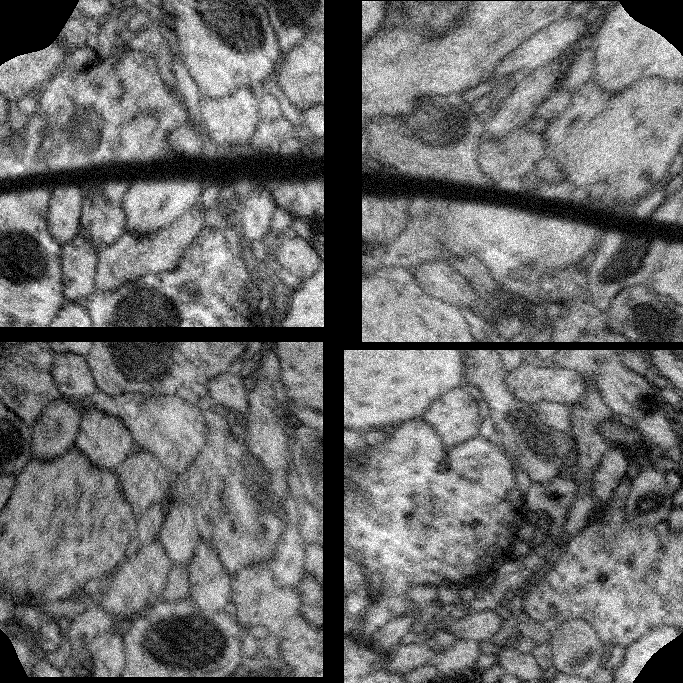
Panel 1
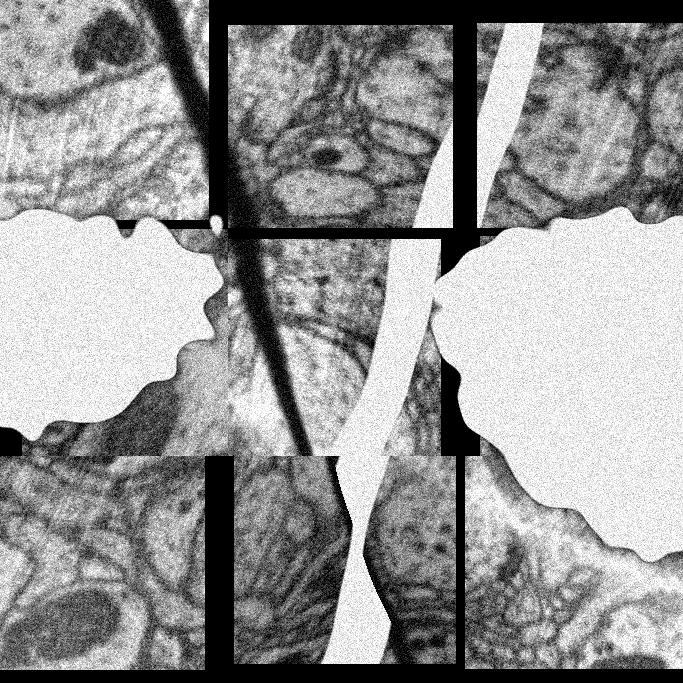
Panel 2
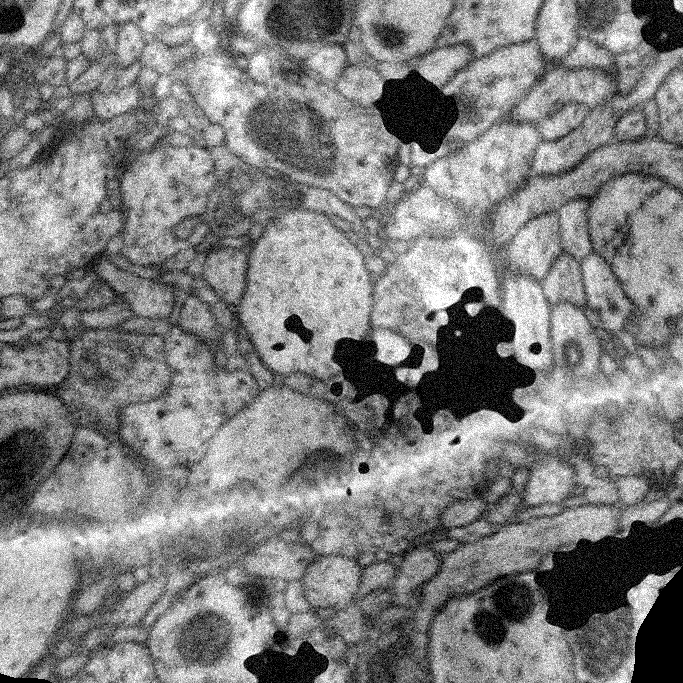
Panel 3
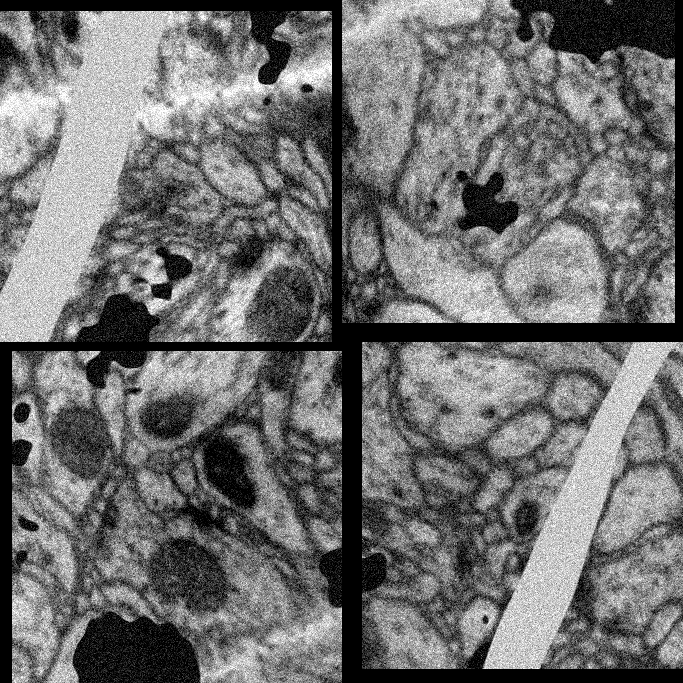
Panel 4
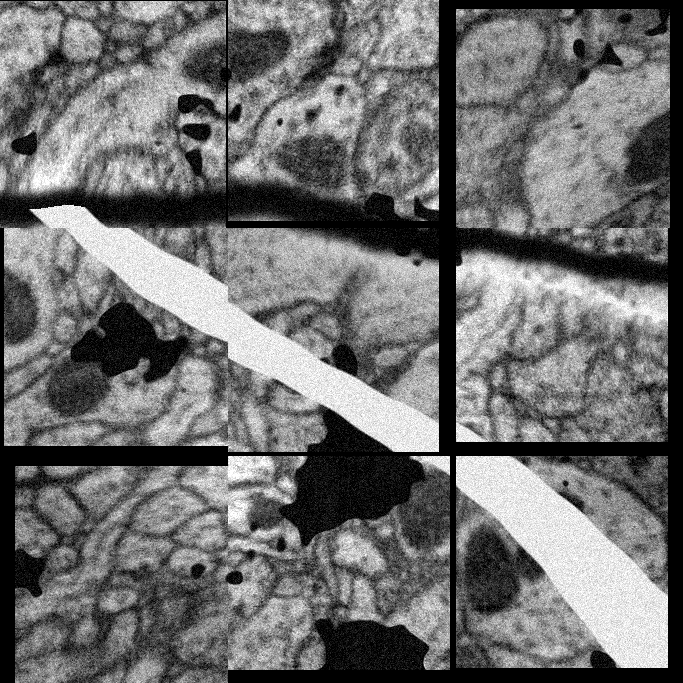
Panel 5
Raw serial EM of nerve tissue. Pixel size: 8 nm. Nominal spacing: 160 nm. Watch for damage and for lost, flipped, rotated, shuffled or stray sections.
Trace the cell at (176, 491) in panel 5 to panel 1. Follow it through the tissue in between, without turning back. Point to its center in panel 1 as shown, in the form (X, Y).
(130, 258)

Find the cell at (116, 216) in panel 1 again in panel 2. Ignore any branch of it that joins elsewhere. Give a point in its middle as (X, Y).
(391, 168)

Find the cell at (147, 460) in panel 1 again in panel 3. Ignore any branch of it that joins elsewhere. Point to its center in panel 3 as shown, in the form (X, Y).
(436, 67)

